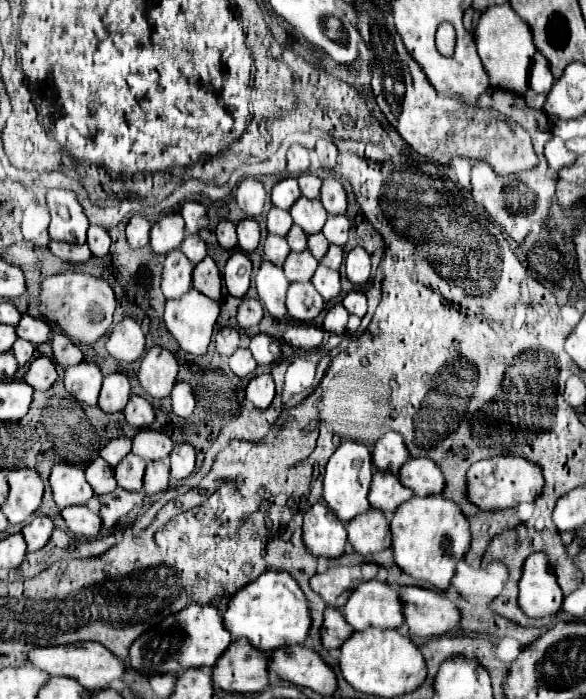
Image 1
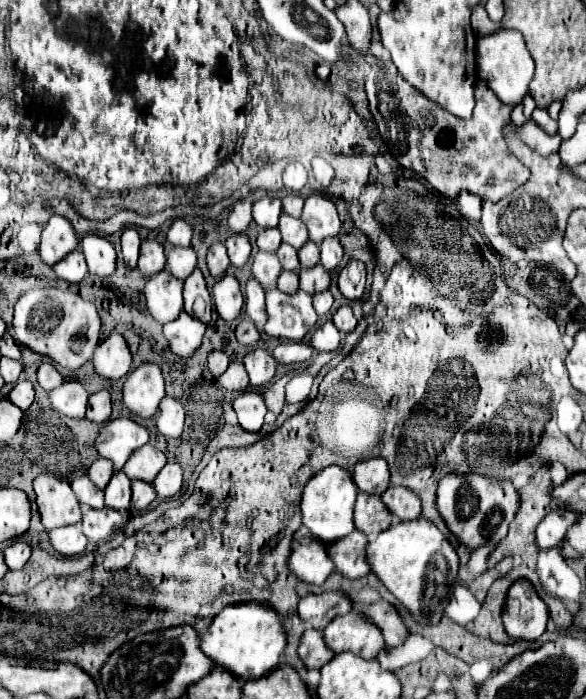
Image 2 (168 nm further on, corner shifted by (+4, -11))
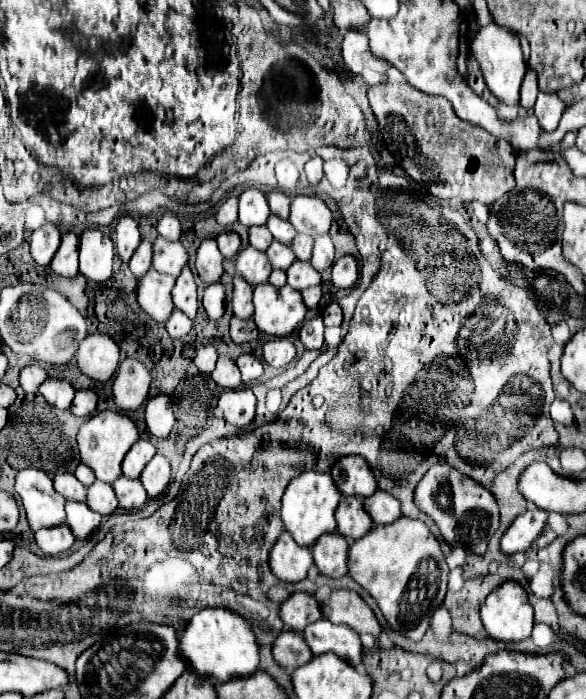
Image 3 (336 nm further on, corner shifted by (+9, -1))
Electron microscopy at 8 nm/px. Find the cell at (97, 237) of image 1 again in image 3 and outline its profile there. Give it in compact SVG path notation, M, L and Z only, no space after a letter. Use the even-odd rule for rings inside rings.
M87 229L81 233L79 247L79 273L95 283L105 283L111 277L113 265L113 241L99 229Z

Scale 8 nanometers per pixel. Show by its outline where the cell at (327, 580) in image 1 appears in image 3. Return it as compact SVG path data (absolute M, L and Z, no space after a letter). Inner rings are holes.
M291 593L281 605L279 617L283 621L283 629L303 633L307 625L321 619L321 607L313 595Z

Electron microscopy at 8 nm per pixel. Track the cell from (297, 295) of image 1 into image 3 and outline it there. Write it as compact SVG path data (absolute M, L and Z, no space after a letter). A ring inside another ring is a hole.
M269 283L257 285L253 289L253 305L253 323L259 331L273 337L291 335L307 315L301 293L289 285L279 289Z

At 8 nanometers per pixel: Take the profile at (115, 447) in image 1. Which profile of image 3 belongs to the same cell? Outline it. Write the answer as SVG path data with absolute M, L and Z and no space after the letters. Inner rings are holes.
M79 463L79 467L75 469L75 477L85 485L85 487L89 487L89 485L93 485L93 481L95 481L95 475L93 475L93 471L87 467L87 465L83 465L83 463Z

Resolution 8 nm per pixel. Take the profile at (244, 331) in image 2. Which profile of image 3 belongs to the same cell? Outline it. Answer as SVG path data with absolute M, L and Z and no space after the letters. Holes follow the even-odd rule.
M233 317L231 319L231 339L239 345L243 343L251 343L259 337L259 331L255 327L255 323L249 319L249 321L243 321L243 319L237 319Z

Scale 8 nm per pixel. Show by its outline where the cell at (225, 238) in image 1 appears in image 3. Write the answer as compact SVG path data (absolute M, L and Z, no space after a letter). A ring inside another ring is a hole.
M205 239L201 247L197 249L197 259L195 259L195 269L197 275L207 283L217 283L223 275L223 255L217 249L215 239Z

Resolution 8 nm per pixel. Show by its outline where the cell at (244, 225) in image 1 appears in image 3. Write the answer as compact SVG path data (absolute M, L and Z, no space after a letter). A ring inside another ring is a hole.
M223 231L223 233L219 233L219 235L215 237L215 241L217 241L219 251L221 251L221 255L223 255L225 259L235 257L237 251L239 251L239 245L241 245L239 235L233 233L233 231Z

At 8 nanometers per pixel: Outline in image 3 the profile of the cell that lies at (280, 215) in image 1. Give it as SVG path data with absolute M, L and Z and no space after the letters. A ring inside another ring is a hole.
M263 225L263 227L251 227L249 229L249 245L259 249L259 251L265 251L269 245L271 245L273 237L269 233L269 229Z

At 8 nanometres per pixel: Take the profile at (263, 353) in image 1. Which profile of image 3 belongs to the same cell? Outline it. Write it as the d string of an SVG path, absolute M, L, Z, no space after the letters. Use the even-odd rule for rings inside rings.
M247 353L247 355L241 355L235 363L237 363L239 371L241 371L241 379L243 379L245 385L257 381L257 379L263 375L263 365L261 365L261 361L259 361L257 357L249 355L249 353Z

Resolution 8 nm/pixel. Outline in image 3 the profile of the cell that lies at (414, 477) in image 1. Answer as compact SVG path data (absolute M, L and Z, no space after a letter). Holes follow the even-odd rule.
M379 489L371 497L363 499L363 507L371 515L373 525L389 525L397 521L401 515L401 503L389 493Z

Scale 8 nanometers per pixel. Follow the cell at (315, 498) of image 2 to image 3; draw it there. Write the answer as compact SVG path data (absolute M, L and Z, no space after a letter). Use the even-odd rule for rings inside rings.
M305 471L293 477L281 497L281 521L285 531L291 533L295 543L303 547L311 547L325 533L335 533L337 531L335 509L339 505L339 499L341 493L337 491L329 473Z

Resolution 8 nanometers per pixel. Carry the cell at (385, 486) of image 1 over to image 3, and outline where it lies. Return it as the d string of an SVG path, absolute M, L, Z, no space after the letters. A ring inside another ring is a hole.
M341 497L335 517L337 533L341 533L345 539L361 539L371 529L371 517L365 513L361 497Z

